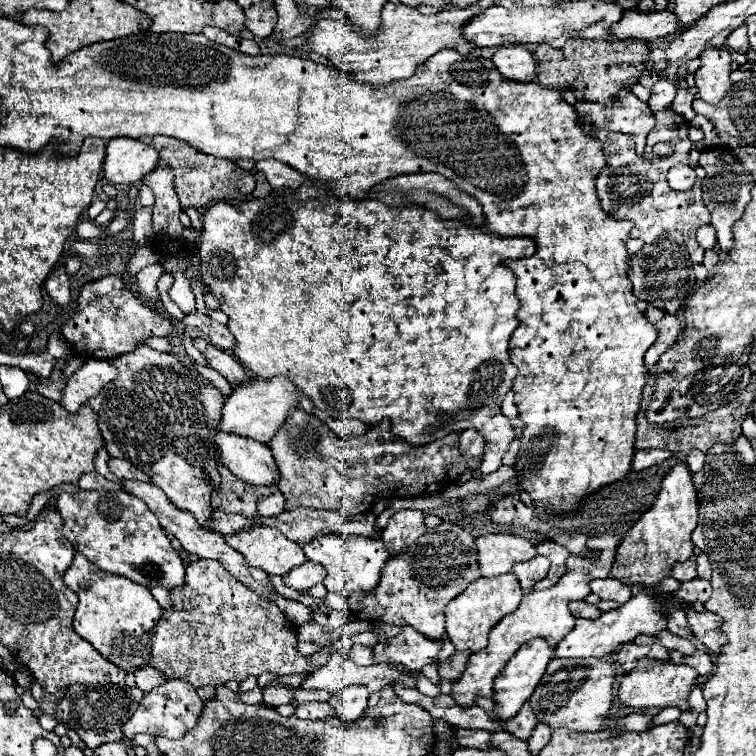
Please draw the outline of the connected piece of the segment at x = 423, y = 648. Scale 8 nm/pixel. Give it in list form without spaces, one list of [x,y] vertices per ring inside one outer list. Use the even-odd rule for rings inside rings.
[[[404,626],[402,632],[388,642],[378,642],[374,646],[376,662],[400,662],[410,670],[422,670],[424,664],[436,660],[442,648],[442,640],[426,640],[416,628]]]

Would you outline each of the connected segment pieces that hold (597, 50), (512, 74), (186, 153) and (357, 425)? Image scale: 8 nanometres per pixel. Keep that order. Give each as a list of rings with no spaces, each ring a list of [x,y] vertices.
[[[570,40],[562,48],[538,46],[538,82],[546,88],[568,88],[574,80],[582,80],[586,84],[586,100],[608,104],[612,102],[614,92],[622,88],[632,88],[642,74],[642,62],[646,60],[648,48],[642,40]]]
[[[504,44],[502,48],[496,48],[492,62],[508,80],[532,82],[536,78],[536,58],[520,44]]]
[[[154,136],[152,144],[160,152],[158,164],[174,168],[174,174],[176,174],[174,186],[176,186],[176,194],[180,198],[182,208],[188,208],[188,206],[206,208],[206,204],[210,202],[232,202],[232,200],[242,202],[242,198],[254,190],[254,184],[256,184],[254,174],[248,170],[242,170],[232,160],[214,158],[210,154],[198,152],[190,144],[170,138],[170,136]]]
[[[328,418],[326,424],[338,434],[338,436],[358,436],[358,434],[364,434],[364,430],[368,426],[364,426],[360,420],[334,420],[334,418]]]

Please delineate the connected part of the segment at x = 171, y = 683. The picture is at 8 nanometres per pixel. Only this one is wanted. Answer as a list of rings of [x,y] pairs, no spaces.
[[[166,680],[158,688],[144,694],[138,710],[132,714],[132,718],[122,728],[124,738],[130,740],[138,732],[146,732],[152,736],[180,738],[182,734],[190,732],[190,728],[198,724],[198,716],[202,714],[202,704],[204,702],[192,684],[186,684],[186,680]]]

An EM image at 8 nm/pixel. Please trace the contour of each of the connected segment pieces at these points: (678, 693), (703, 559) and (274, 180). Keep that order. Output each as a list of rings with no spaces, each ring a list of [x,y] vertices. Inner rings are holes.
[[[638,660],[636,668],[632,672],[622,674],[622,682],[618,688],[618,698],[624,706],[638,710],[638,708],[666,708],[676,706],[680,710],[688,708],[688,692],[696,684],[696,670],[682,664],[672,662],[658,662],[658,660]]]
[[[700,554],[700,556],[696,558],[696,572],[698,572],[698,578],[710,580],[712,570],[710,570],[710,562],[708,562],[708,556],[706,556],[706,554]]]
[[[260,160],[256,162],[256,170],[266,174],[272,188],[298,188],[306,180],[306,176],[278,160]]]

